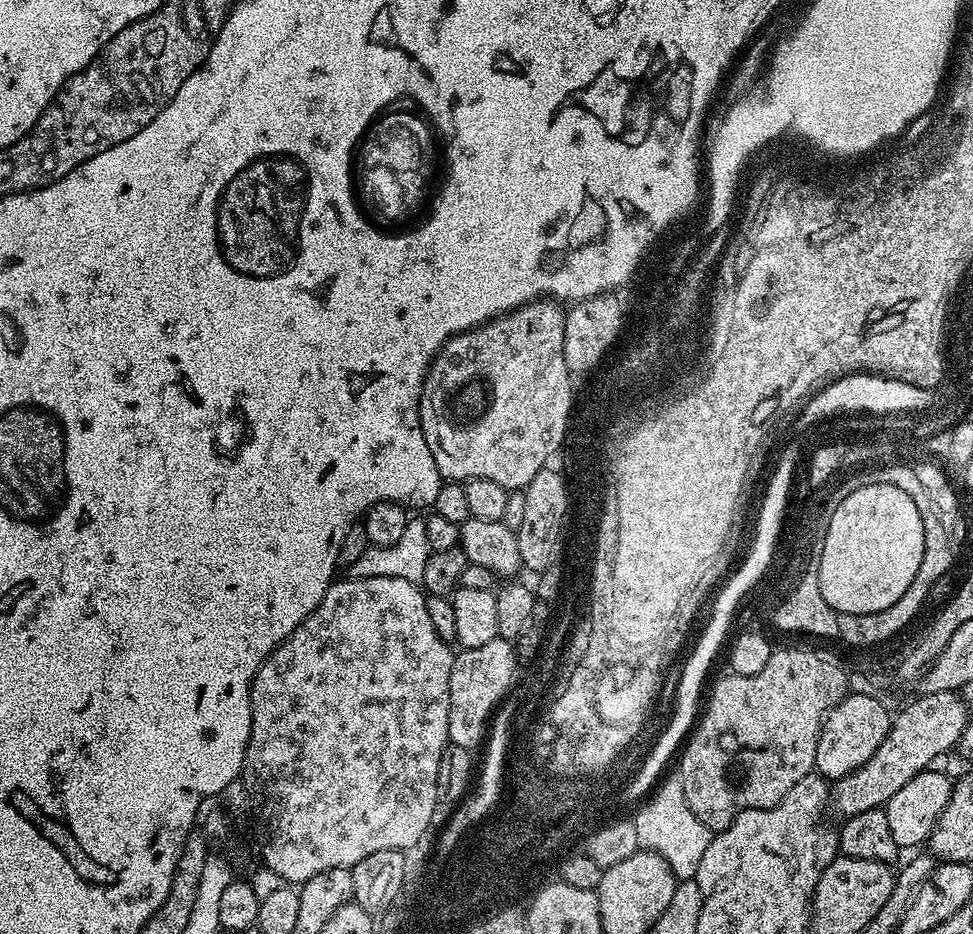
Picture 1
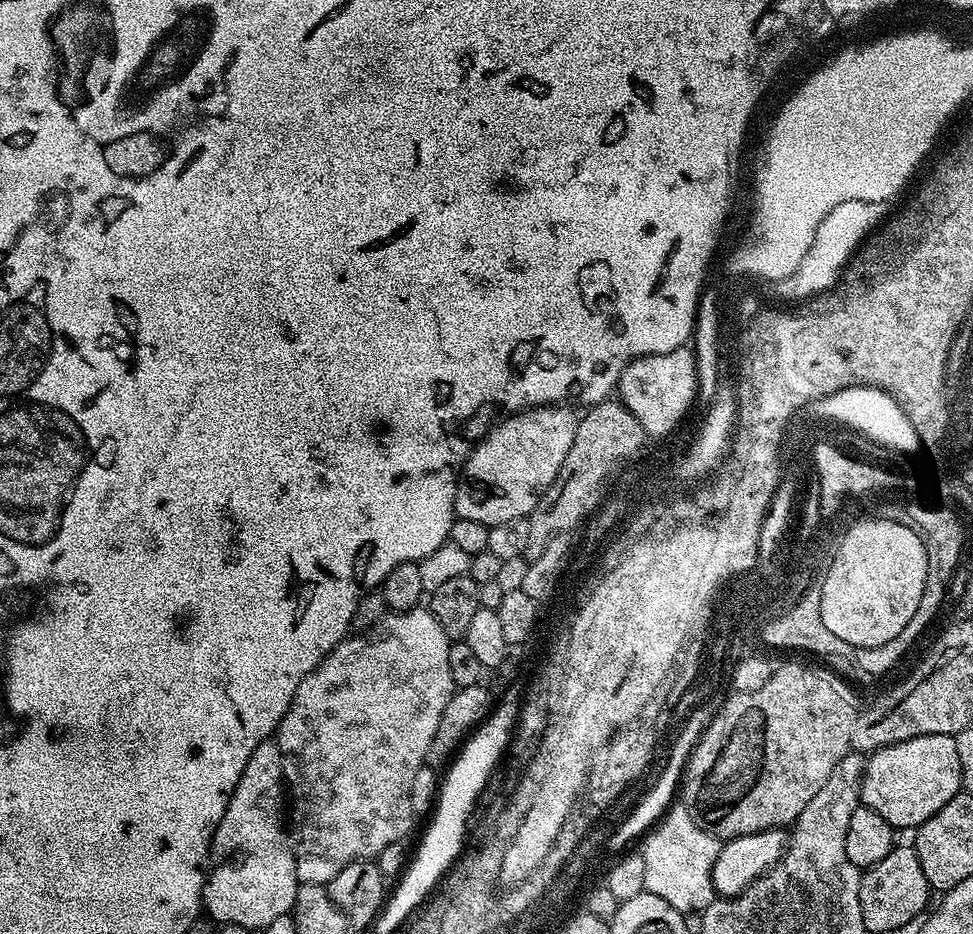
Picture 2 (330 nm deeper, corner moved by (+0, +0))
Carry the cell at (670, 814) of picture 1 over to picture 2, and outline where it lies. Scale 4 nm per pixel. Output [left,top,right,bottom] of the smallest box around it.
[638,805,722,914]

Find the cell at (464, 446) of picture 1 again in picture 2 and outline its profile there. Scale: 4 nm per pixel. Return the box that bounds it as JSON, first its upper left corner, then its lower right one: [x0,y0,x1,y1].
[456,406,580,526]

